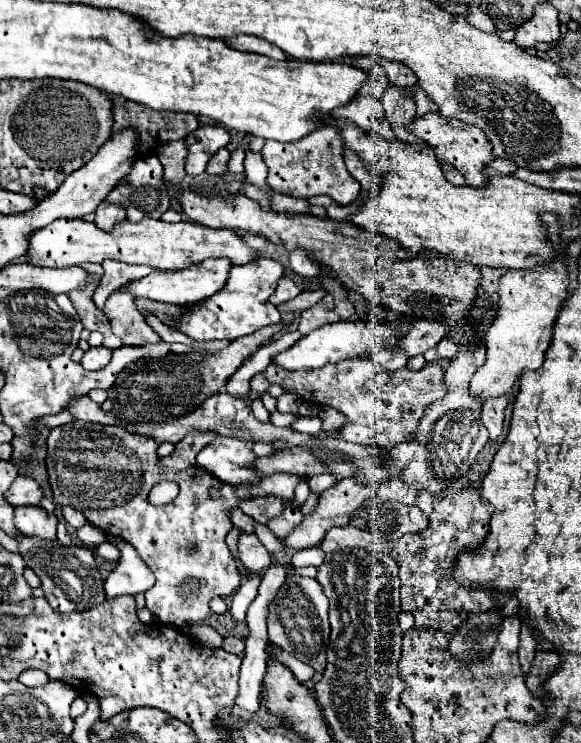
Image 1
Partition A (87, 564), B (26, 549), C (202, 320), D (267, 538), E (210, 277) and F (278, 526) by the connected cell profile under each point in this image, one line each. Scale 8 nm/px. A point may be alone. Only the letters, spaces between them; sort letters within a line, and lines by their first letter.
A B
C
D
E
F

